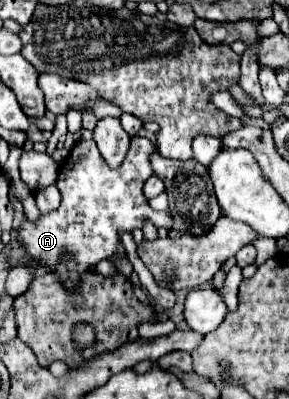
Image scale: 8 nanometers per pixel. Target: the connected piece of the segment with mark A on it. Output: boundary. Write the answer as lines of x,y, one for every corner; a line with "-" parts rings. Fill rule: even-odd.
134,135
126,159
118,169
112,169
106,165
92,139
80,139
80,145
76,145
60,163
60,207
40,215
38,221
22,221
18,229
18,243
30,257
32,265
46,267
62,279
74,307
82,305
82,275
94,271
102,259
110,259
116,253
120,245
120,231
142,229
146,221
152,221
156,227
170,227
170,213
150,209
148,199
142,193
142,185
154,173
150,165
150,157
154,153
156,145
150,139

